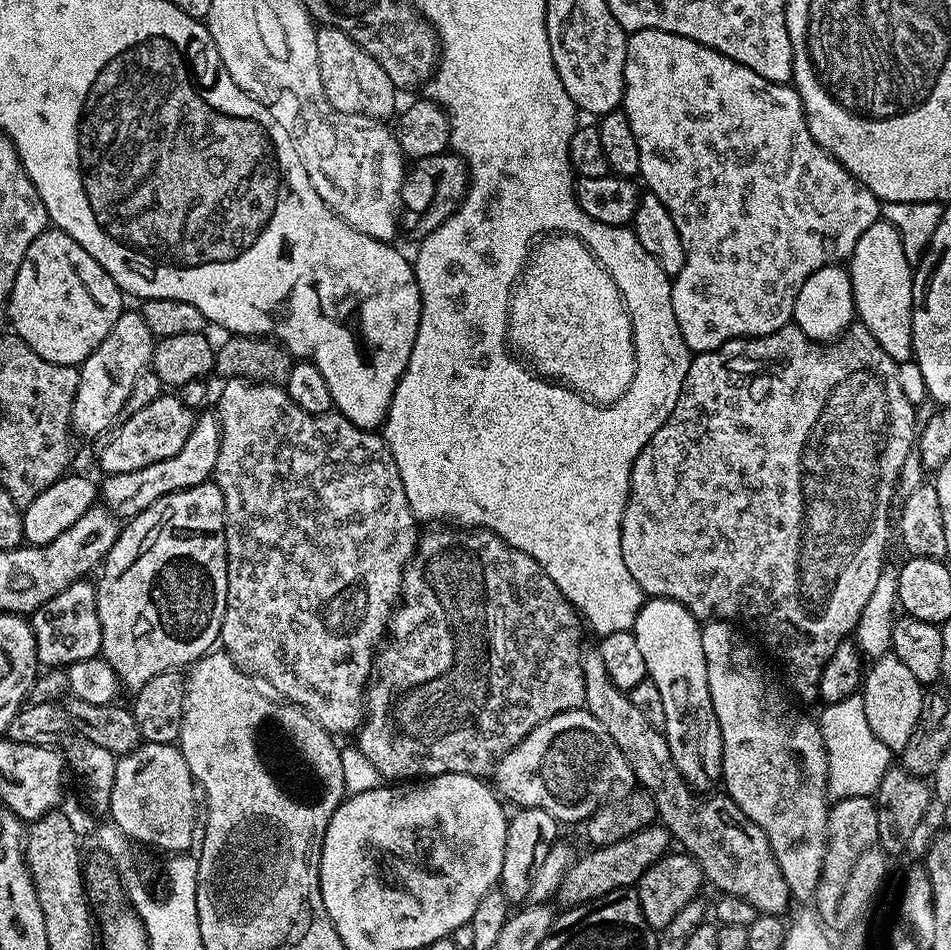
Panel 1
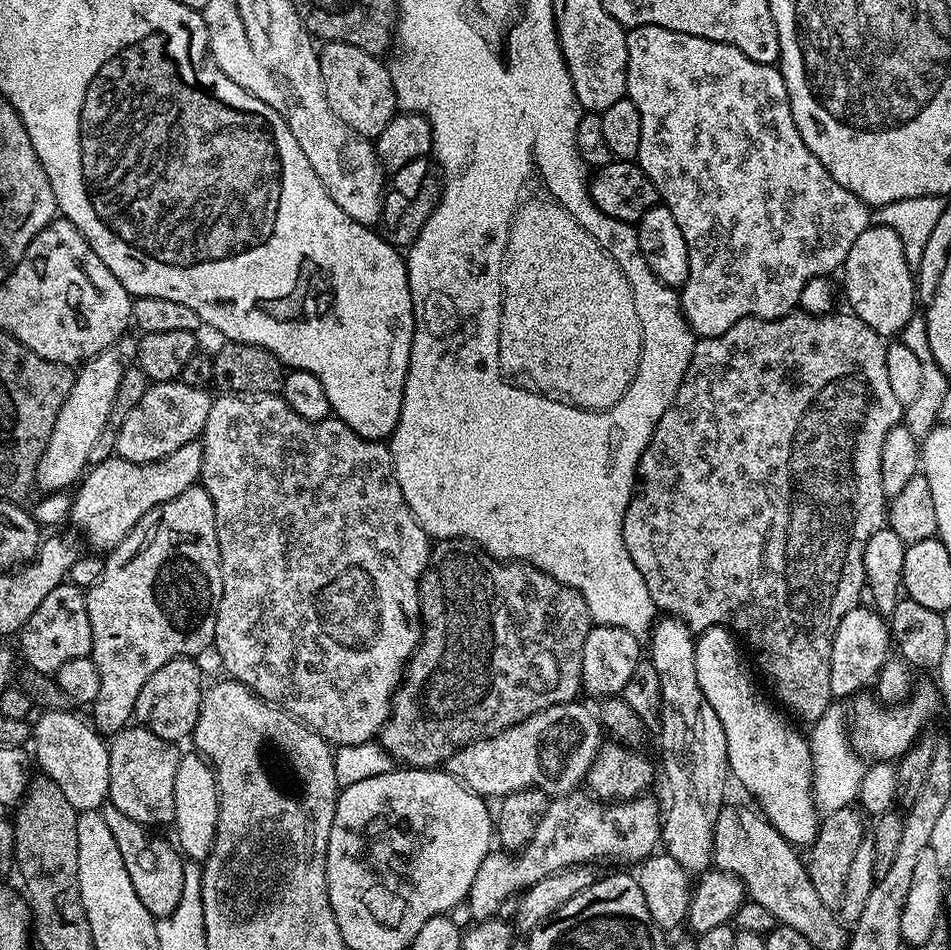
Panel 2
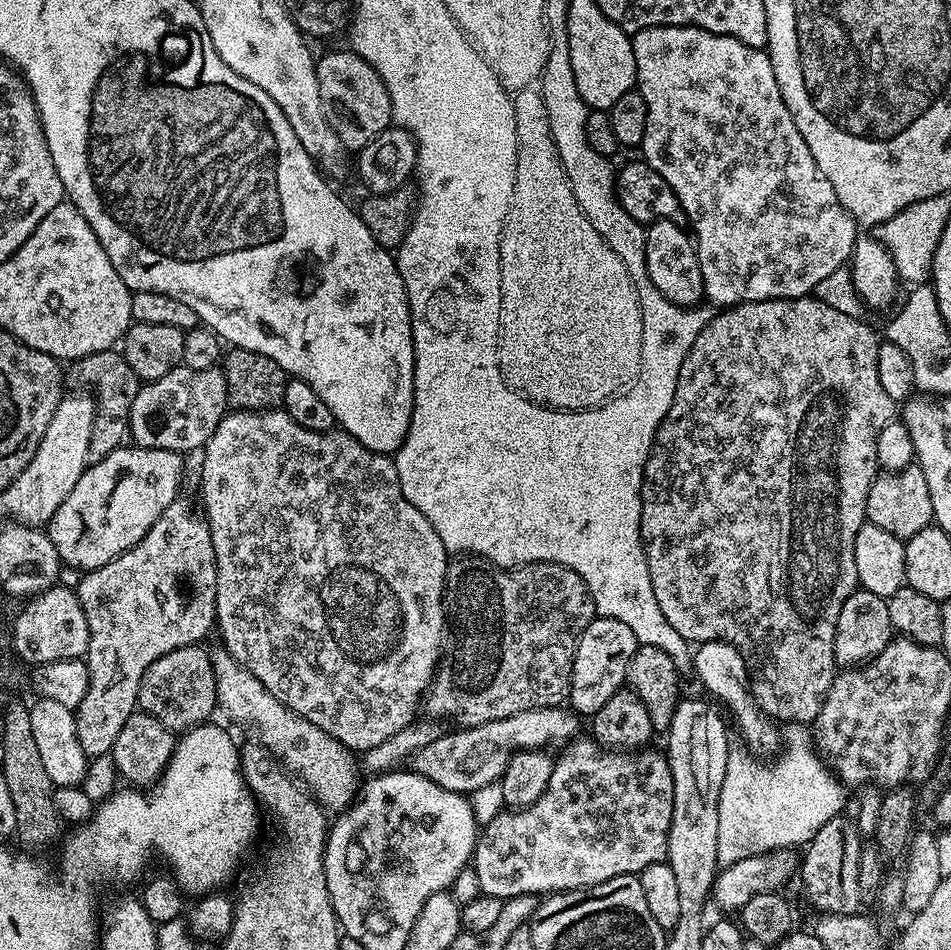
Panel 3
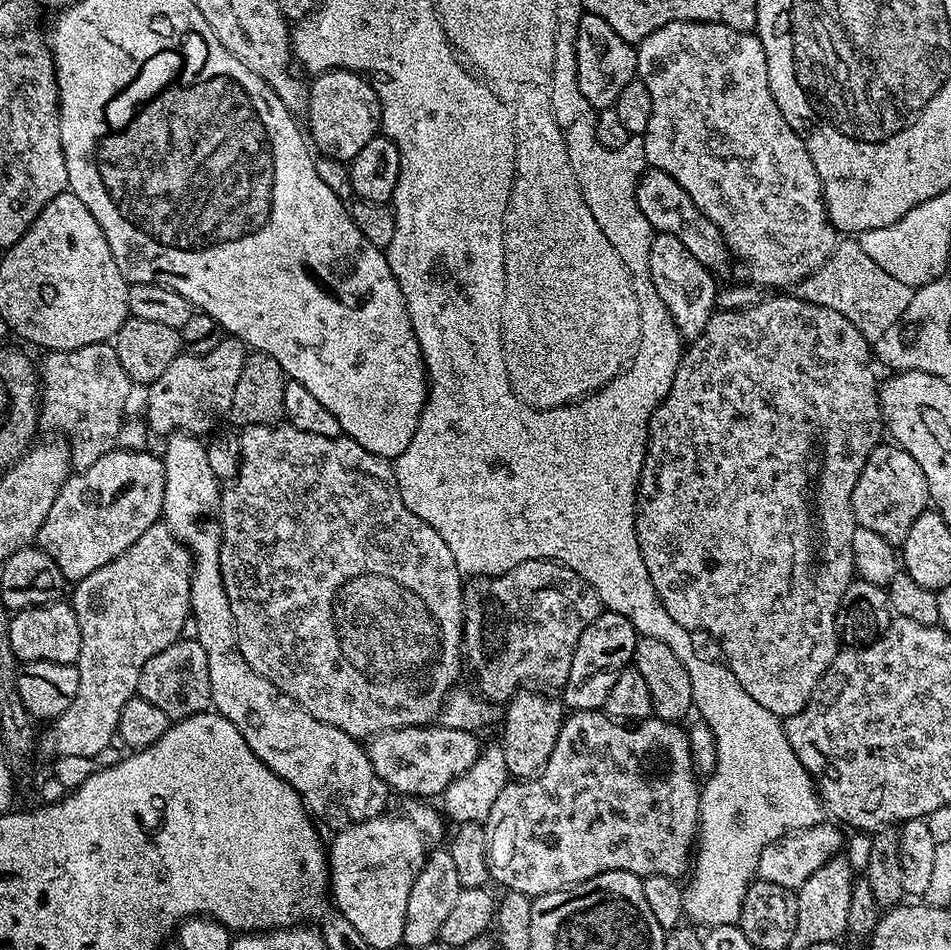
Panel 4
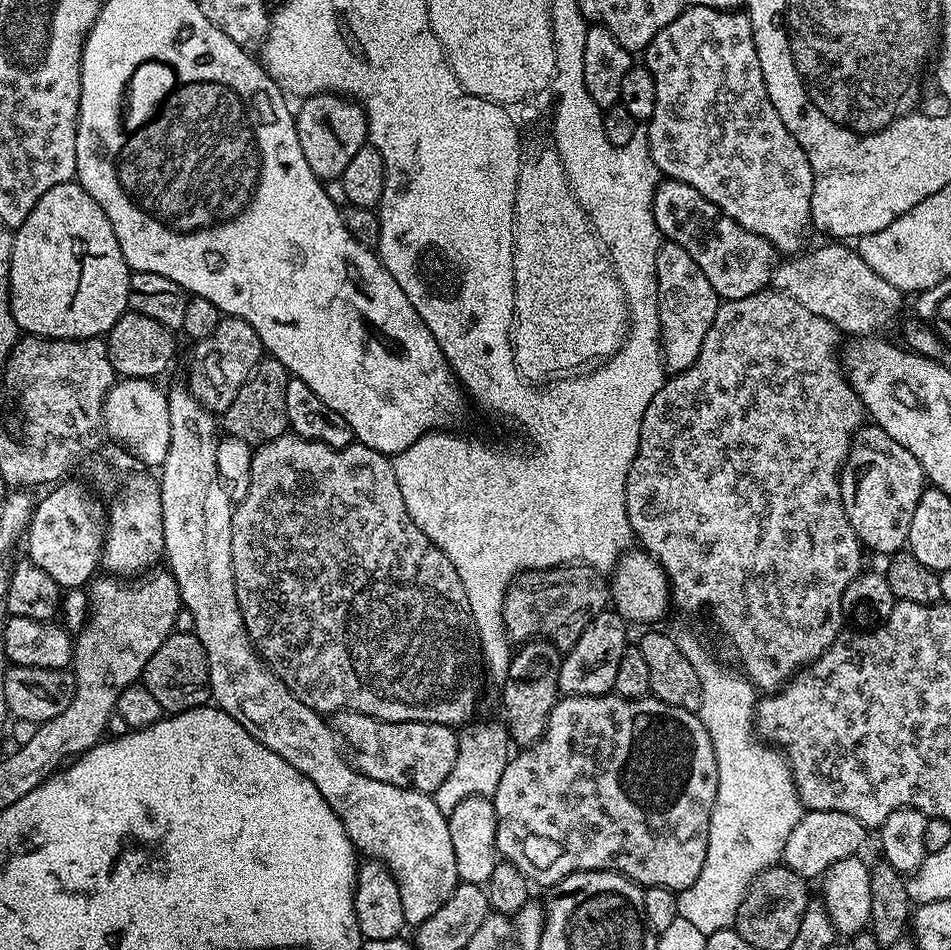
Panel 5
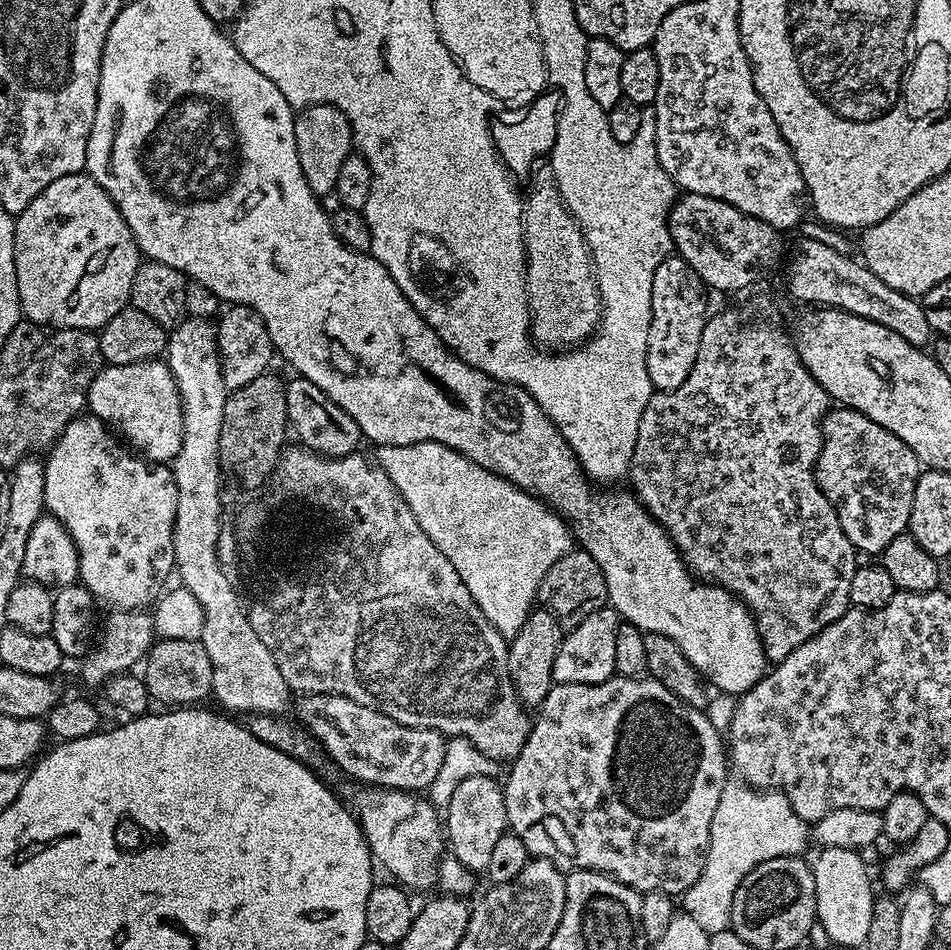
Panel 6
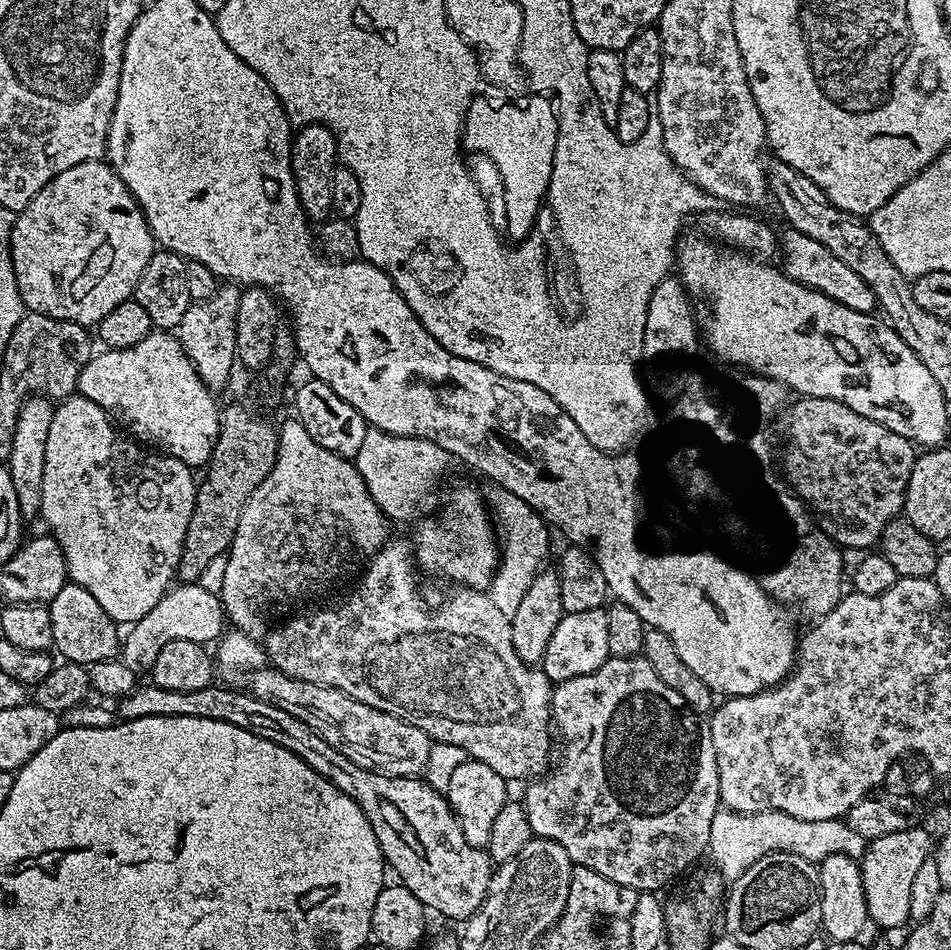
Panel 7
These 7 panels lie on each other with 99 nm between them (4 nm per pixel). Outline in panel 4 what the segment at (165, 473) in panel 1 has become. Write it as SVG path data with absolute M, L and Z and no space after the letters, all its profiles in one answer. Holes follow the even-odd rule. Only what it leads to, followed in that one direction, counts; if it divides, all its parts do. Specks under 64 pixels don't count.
M113 450L98 458L94 466L81 472L73 471L69 475L35 538L38 547L54 558L54 566L62 570L65 581L75 582L86 578L86 574L94 574L94 570L127 552L131 544L138 542L138 538L142 538L142 534L146 534L146 530L150 530L150 526L161 519L166 474L163 459L159 455L151 456L150 453L148 450Z

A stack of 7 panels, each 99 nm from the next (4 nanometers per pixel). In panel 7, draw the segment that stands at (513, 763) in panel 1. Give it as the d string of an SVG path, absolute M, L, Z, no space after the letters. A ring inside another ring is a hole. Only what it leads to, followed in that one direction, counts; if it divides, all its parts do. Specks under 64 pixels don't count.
M271 666L247 673L246 680L247 691L254 698L270 702L270 706L278 706L278 710L286 710L286 714L294 714L298 722L306 722L314 734L326 738L326 742L330 742L338 754L346 754L350 762L387 776L419 777L423 773L434 741L418 730L418 726L410 726L410 722L402 722L402 718L394 718L394 714L374 710L374 706L366 706L333 688L290 678Z

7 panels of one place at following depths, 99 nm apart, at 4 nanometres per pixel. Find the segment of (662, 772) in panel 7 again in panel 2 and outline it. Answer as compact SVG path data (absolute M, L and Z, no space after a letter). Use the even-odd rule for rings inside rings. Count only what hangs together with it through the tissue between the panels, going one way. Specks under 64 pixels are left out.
M583 791L569 792L566 796L557 796L549 803L546 814L542 814L542 822L538 822L538 830L534 830L534 838L525 848L513 854L503 850L493 850L486 858L482 858L482 866L478 866L478 874L474 874L474 882L470 882L467 902L473 914L473 921L490 920L497 915L499 904L507 896L523 893L534 882L546 878L563 868L575 868L577 864L595 865L595 860L617 860L620 864L639 865L657 851L662 840L662 804L652 794L635 796L632 800L619 802L601 802L589 798Z

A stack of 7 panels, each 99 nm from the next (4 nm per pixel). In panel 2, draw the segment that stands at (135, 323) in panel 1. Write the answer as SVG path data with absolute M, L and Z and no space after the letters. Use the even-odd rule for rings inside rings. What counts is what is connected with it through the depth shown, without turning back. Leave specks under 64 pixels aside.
M125 334L94 359L85 360L75 373L70 394L66 394L66 402L62 402L62 410L58 410L50 442L46 442L46 450L38 462L35 487L41 488L41 493L71 489L85 475L89 467L90 450L94 450L94 442L105 435L107 428L104 427L108 420L113 419L112 407L116 401L118 386L126 369L133 367L137 343L135 335L132 337L132 334Z

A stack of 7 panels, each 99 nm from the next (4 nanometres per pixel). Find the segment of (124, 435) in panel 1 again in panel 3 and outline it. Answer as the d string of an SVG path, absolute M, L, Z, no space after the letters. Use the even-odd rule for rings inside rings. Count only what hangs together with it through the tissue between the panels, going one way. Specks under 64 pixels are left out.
M183 366L170 370L170 374L162 374L162 378L141 383L138 394L130 406L128 415L128 431L130 440L138 448L157 448L158 450L174 450L181 454L189 454L203 449L208 439L214 434L218 422L229 411L226 378L219 367L194 370Z

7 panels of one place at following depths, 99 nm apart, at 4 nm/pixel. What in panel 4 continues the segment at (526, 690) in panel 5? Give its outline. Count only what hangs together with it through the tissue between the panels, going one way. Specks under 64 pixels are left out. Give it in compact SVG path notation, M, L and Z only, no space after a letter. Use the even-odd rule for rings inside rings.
M521 690L507 701L502 712L504 740L499 741L506 758L506 770L512 778L531 778L546 766L550 754L554 754L554 742L558 742L560 728L564 724L566 708L552 694L541 694L536 690Z

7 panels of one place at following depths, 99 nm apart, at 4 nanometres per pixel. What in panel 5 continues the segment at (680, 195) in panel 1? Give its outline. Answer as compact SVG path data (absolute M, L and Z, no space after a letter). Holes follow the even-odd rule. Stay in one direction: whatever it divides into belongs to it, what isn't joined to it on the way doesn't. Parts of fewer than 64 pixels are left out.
M696 6L686 9L670 26L658 30L648 47L642 53L643 63L650 70L654 78L654 114L652 119L647 121L646 131L648 134L648 145L654 162L661 170L661 173L669 180L686 182L686 186L694 186L698 194L710 198L714 206L720 208L721 212L738 222L739 226L754 234L761 235L768 239L780 254L800 254L805 251L804 243L808 240L808 232L813 231L812 226L812 195L814 194L814 174L810 170L810 162L798 146L794 134L786 130L782 118L778 118L778 110L774 110L774 102L770 102L770 94L766 94L766 82L762 78L762 62L758 62L758 50L754 46L752 37L752 23L747 14L740 10L725 10L722 8L707 8Z

